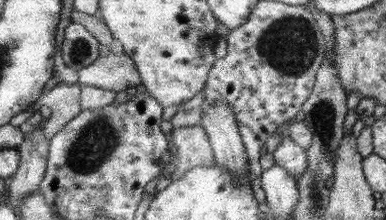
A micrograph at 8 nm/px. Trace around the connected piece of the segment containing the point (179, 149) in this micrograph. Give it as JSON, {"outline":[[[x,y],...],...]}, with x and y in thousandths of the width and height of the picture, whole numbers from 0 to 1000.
{"outline":[[[518,564],[495,577],[456,582],[440,614],[459,709],[461,764],[451,818],[474,809],[490,768],[554,741],[554,700],[541,623]]]}

